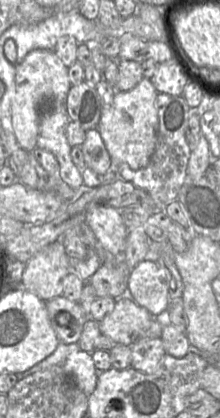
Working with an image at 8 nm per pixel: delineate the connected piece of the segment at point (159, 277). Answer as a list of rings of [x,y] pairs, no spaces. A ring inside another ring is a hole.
[[[145,259],[130,269],[127,295],[158,316],[168,308],[170,281],[171,273],[162,263]]]

